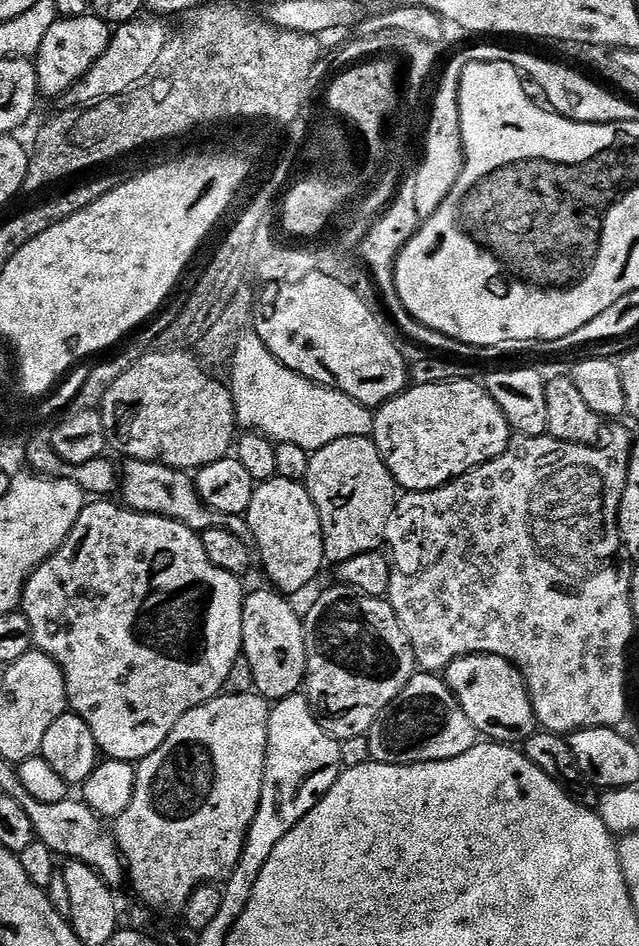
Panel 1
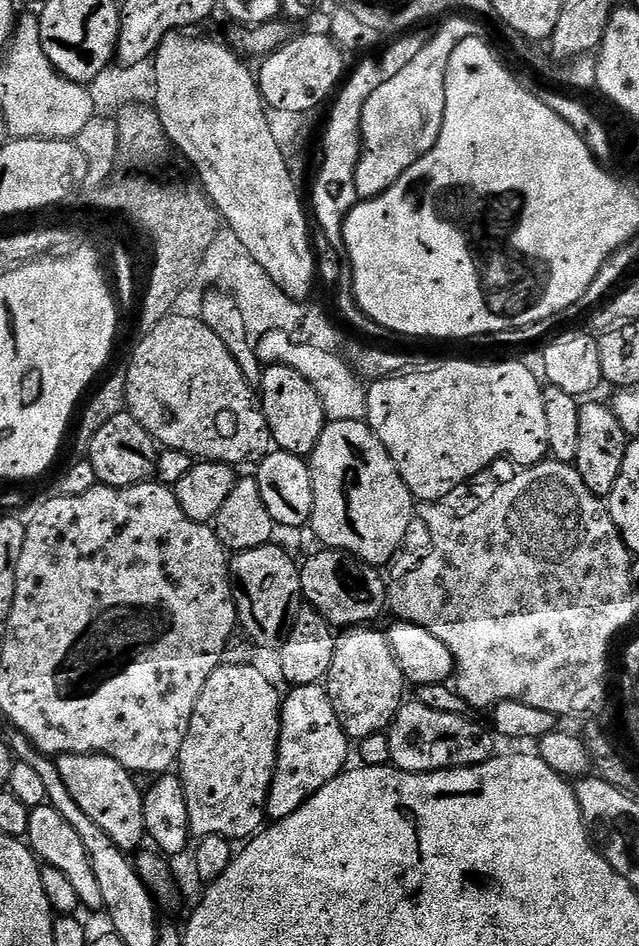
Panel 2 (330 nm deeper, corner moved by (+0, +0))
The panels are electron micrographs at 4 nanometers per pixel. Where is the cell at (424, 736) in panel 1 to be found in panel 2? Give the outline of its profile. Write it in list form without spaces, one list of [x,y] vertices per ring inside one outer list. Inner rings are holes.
[[[415,702],[401,703],[396,712],[396,719],[392,721],[386,732],[390,742],[392,764],[404,772],[419,773],[443,772],[454,768],[473,768],[475,764],[486,762],[494,755],[494,749],[492,749],[493,733],[485,725],[484,728],[480,724],[475,724],[468,716],[455,716],[438,710],[430,710],[430,706],[422,706]]]

